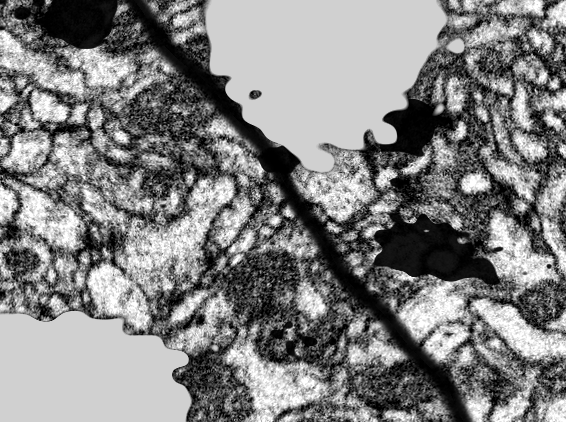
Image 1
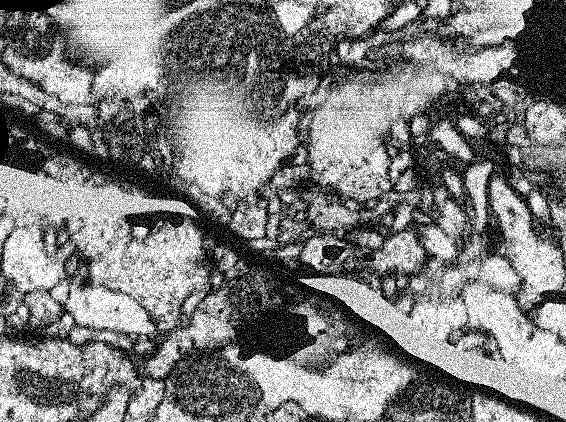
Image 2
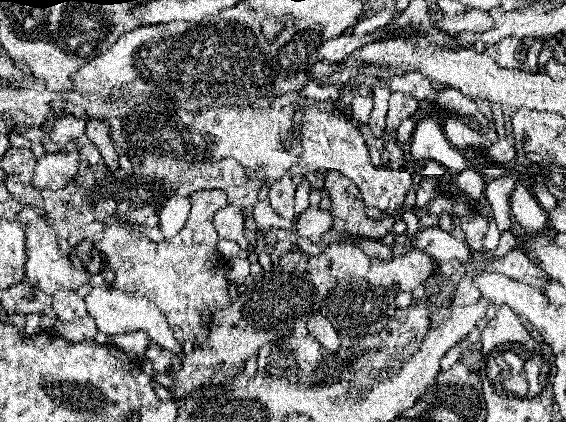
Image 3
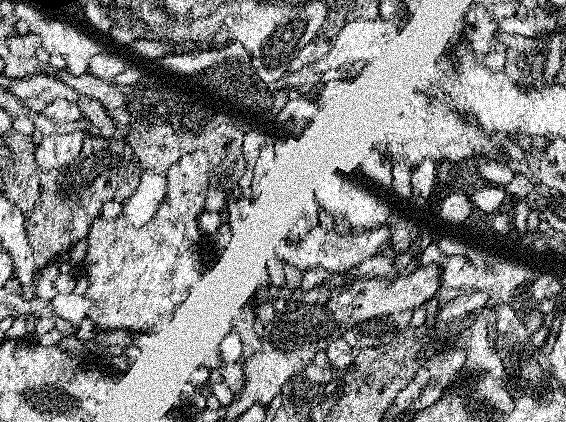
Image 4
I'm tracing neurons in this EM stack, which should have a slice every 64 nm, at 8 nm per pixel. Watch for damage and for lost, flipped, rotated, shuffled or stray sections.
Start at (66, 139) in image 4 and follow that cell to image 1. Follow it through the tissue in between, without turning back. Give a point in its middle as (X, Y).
(31, 147)

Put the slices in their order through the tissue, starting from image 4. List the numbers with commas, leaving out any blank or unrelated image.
4, 3, 2, 1

